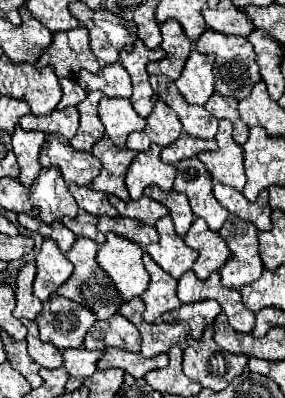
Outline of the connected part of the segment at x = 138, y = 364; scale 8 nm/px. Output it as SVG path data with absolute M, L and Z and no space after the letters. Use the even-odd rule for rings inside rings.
M106 349L98 361L98 371L118 367L132 377L144 377L152 369L166 367L166 363L168 363L168 355L158 355L154 359L146 359L140 353L130 353L124 349Z

